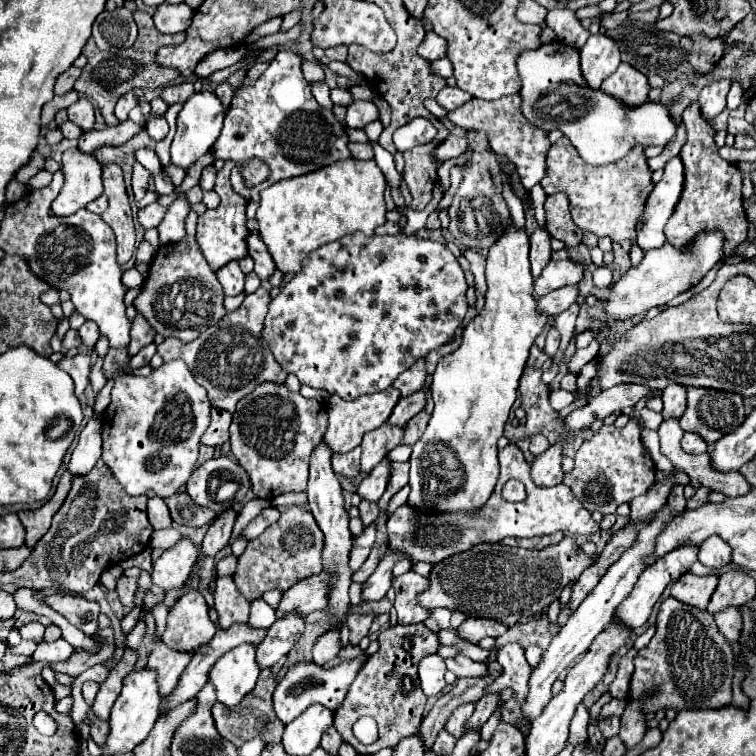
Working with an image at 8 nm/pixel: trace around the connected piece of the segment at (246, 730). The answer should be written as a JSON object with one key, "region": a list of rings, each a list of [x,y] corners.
{"region":[[[263,670],[259,680],[257,680],[257,686],[255,690],[251,692],[251,708],[249,706],[235,706],[235,708],[227,708],[219,702],[215,702],[213,706],[213,718],[215,718],[215,726],[219,730],[219,734],[233,742],[237,748],[243,746],[247,740],[251,738],[261,738],[265,744],[281,744],[281,734],[283,734],[283,722],[275,716],[273,712],[273,702],[271,702],[271,696],[273,696],[273,690],[275,690],[275,678],[271,676],[271,670]]]}

